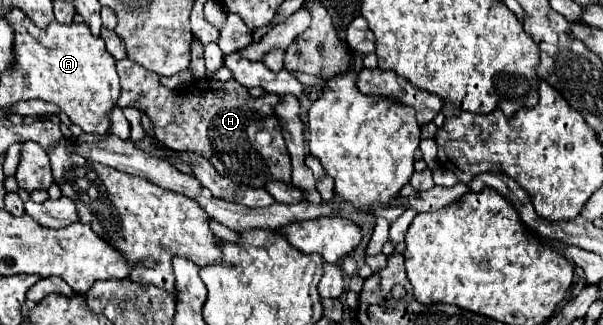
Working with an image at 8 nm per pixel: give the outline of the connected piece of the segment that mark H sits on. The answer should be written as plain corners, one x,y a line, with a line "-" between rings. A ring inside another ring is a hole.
123,59
117,61
117,73
121,79
121,97
117,101
119,107
135,107
143,113
147,113
151,117
151,121
155,123
155,135
157,139
173,149
173,151
191,151
191,153
199,153
201,157
205,157
223,177
229,177
237,183
245,183
249,187
263,187
263,183
279,179
283,183
291,183
291,159
289,159
289,151
285,147
283,135
281,135
281,127
277,117
273,117
273,107
277,105
279,97
277,95
265,95
265,97
249,97
247,89
243,85
237,85
237,81
229,79
229,81
215,81
211,77
205,79
195,79
191,81
187,87
183,89
167,89
159,83
159,75
141,67
139,63
131,61
131,59
-
259,131
267,131
273,141
271,145
259,145
255,135

